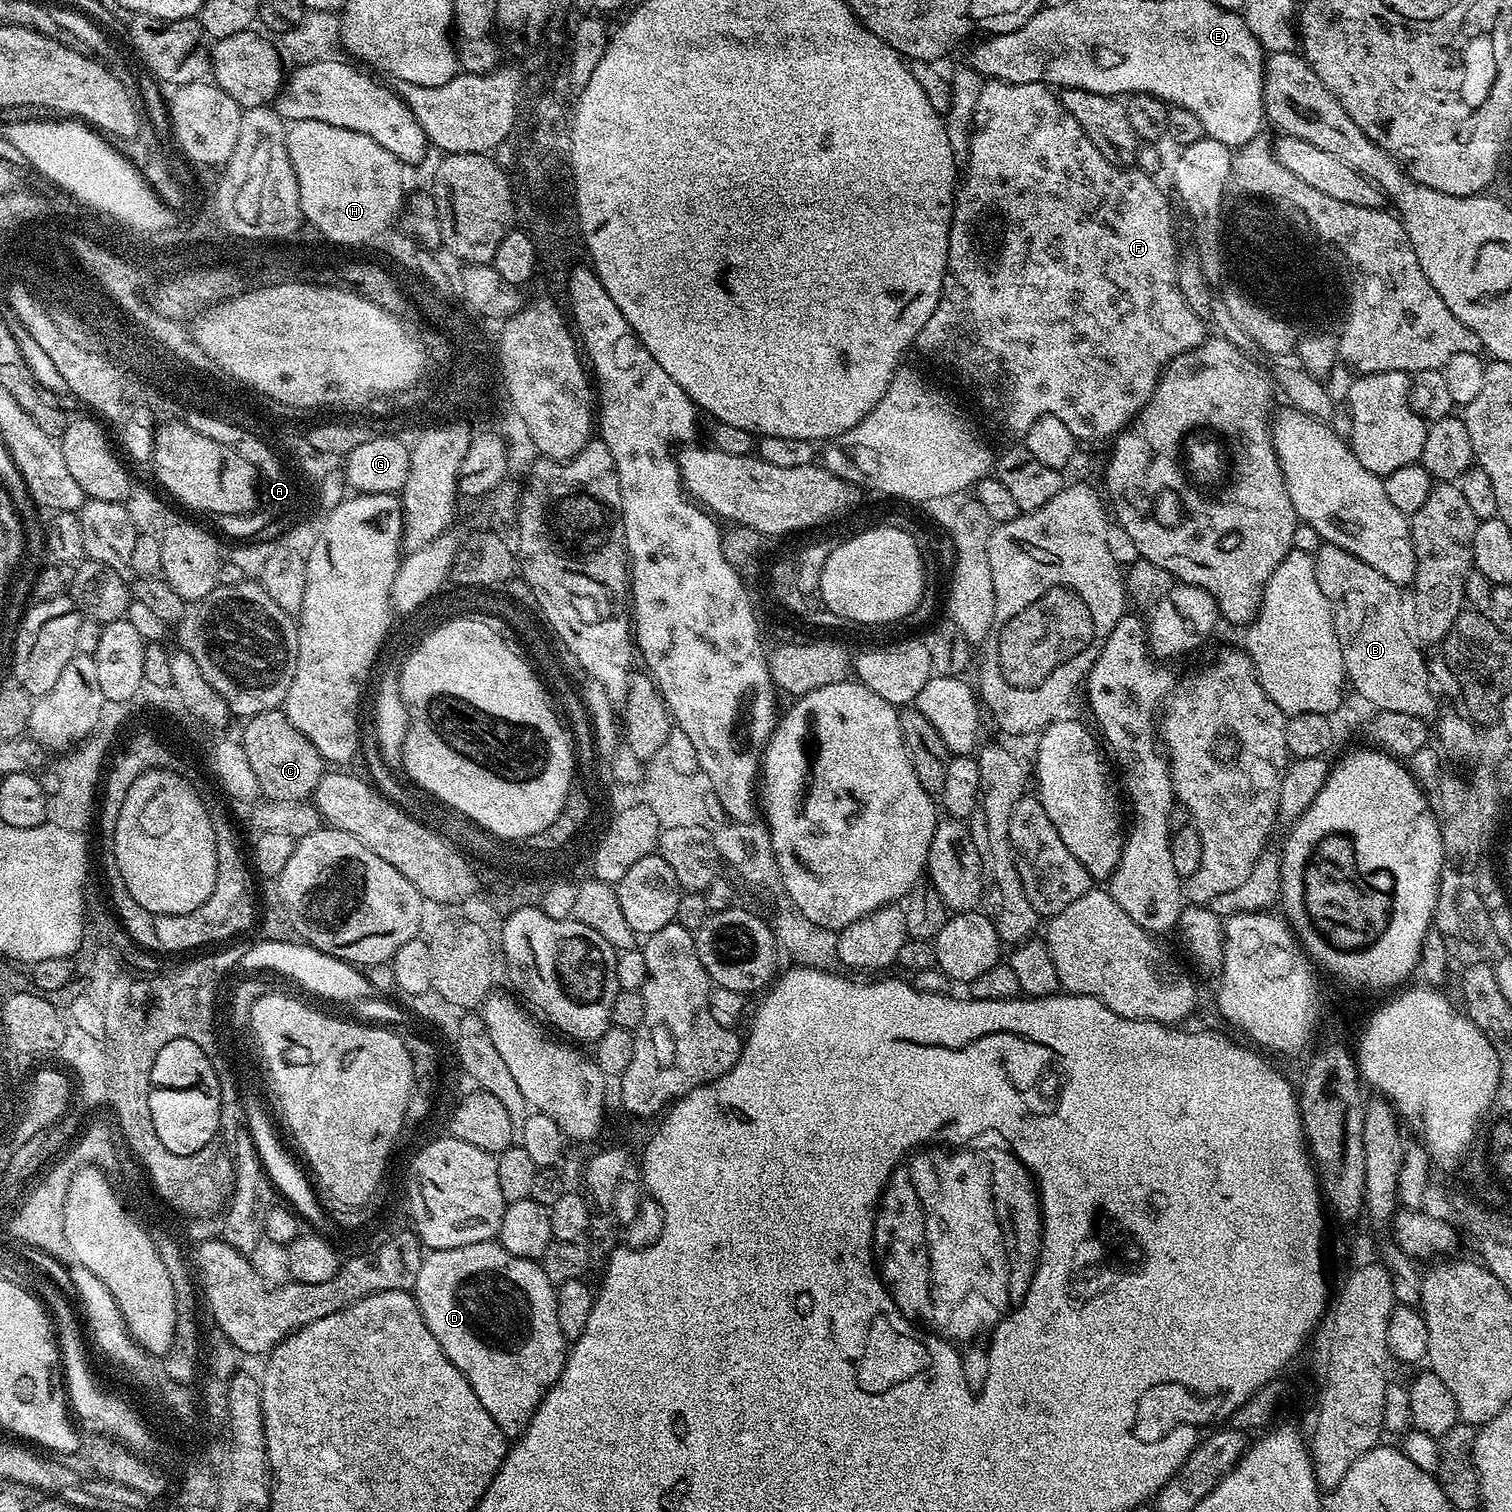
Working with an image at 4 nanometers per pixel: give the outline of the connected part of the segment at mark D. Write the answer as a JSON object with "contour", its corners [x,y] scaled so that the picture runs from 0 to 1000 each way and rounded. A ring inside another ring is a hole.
{"contour":[[[325,820],[286,827],[281,830],[279,840],[276,840],[274,856],[282,877],[284,877],[284,882],[290,885],[295,898],[306,906],[313,922],[316,922],[316,927],[321,930],[321,935],[329,940],[334,950],[343,950],[362,917],[370,911],[374,899],[374,887],[369,877],[368,852],[358,837],[354,833],[343,832]]]}

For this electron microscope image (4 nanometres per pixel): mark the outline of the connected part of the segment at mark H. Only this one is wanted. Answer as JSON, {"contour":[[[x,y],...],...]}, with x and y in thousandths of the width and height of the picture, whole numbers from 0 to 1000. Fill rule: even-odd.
{"contour":[[[196,79],[190,85],[190,101],[197,118],[200,142],[206,143],[214,153],[222,159],[239,159],[245,156],[257,147],[259,140],[269,135],[268,109],[261,104],[258,99],[250,97],[247,91],[242,91],[242,89],[226,86],[226,83],[218,83],[216,81]]]}

